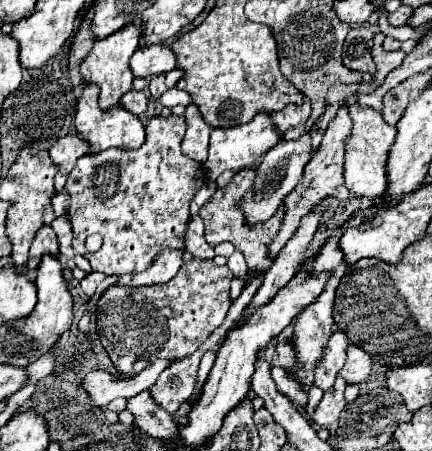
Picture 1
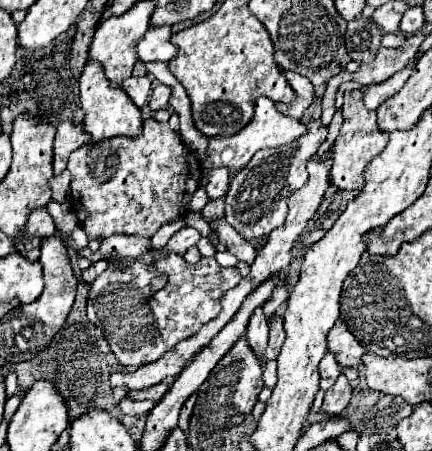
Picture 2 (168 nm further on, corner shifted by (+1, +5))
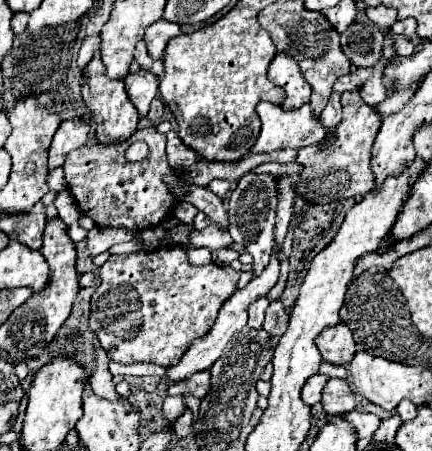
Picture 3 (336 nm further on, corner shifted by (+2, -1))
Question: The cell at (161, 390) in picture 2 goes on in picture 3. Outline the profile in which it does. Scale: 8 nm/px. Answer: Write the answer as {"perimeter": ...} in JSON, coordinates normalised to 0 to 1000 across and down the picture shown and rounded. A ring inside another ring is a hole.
{"perimeter":[[[456,825],[438,838],[428,838],[424,847],[410,847],[410,851],[396,851],[391,856],[391,878],[428,878],[428,869],[447,869],[447,878],[461,878],[470,882],[484,865],[484,825]]]}

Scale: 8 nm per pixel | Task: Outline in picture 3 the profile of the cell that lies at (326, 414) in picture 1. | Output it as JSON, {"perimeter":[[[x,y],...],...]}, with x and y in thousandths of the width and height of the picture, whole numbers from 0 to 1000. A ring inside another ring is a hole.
{"perimeter":[[[762,838],[757,856],[748,860],[748,905],[766,922],[789,922],[803,918],[822,905],[822,878],[799,843],[785,838]]]}

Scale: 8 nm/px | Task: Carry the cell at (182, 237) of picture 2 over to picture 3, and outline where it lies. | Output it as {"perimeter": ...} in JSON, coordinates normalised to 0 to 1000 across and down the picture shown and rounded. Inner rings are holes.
{"perimeter":[[[498,497],[479,501],[475,510],[447,510],[438,519],[438,545],[470,545],[484,554],[507,554],[507,550],[525,550],[535,541],[535,523],[530,514],[512,514]]]}

